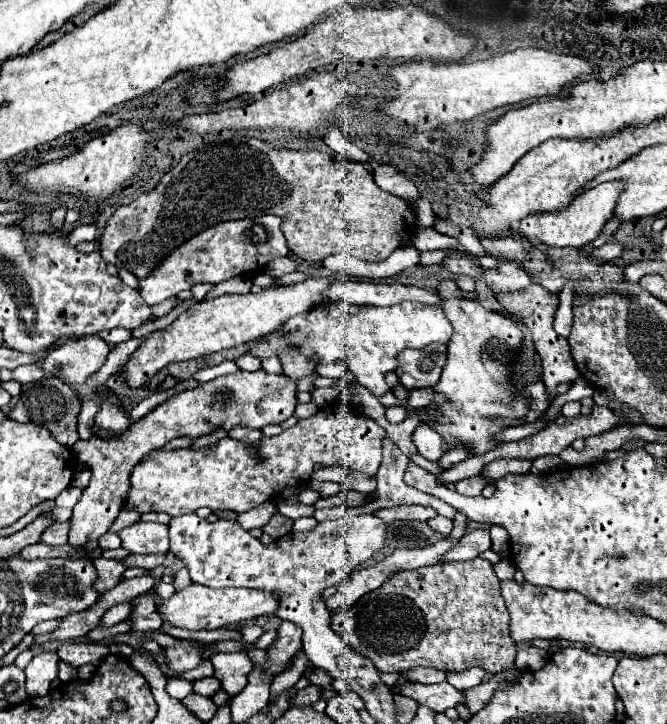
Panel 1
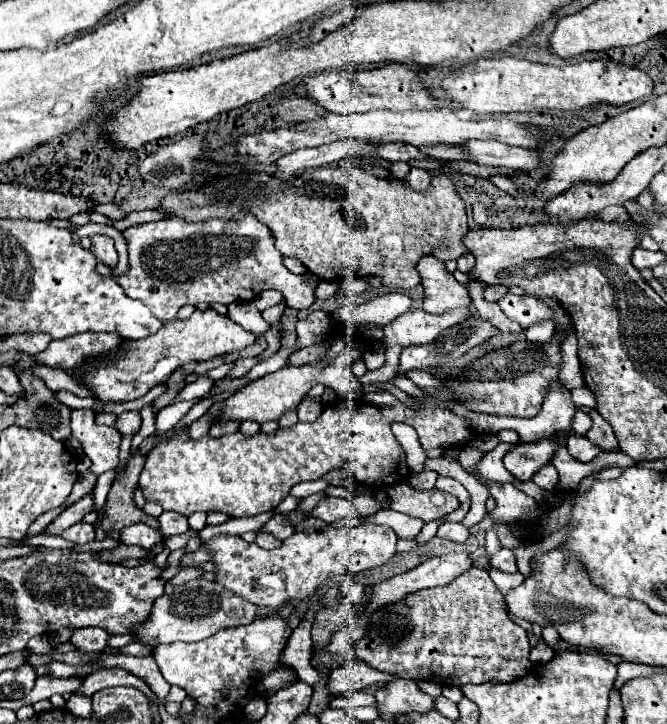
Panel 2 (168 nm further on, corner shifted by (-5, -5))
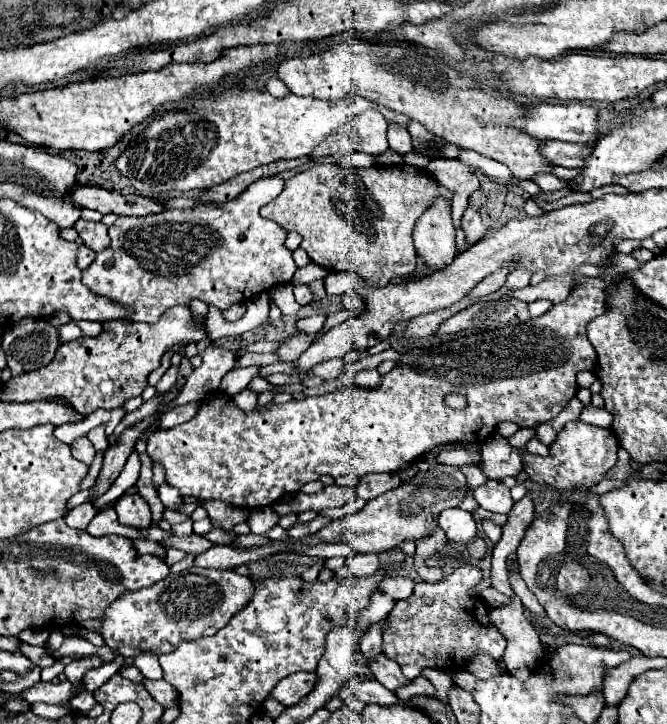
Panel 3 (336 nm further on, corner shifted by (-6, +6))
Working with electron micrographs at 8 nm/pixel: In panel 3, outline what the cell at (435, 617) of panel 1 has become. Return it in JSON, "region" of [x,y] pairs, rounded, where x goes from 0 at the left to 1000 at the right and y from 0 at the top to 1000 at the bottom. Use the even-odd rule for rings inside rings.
{"region":[[[696,779],[678,793],[666,796],[660,804],[627,804],[615,826],[594,831],[591,843],[582,848],[582,865],[576,865],[573,873],[576,903],[600,917],[609,936],[618,939],[630,934],[636,923],[657,923],[672,931],[681,931],[687,925],[696,925],[708,912],[708,906],[714,903],[732,903],[741,912],[753,912],[753,903],[759,898],[756,876],[735,859],[735,851],[729,848],[732,843],[726,843],[717,820],[702,820],[711,818],[720,804],[723,804],[723,787],[711,779]]]}

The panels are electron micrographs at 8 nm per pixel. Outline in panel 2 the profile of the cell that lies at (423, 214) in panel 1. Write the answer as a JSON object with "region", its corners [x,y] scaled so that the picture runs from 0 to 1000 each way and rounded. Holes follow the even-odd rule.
{"region":[[[618,231],[607,249],[616,261],[628,267],[639,267],[643,262],[646,243],[642,235]]]}

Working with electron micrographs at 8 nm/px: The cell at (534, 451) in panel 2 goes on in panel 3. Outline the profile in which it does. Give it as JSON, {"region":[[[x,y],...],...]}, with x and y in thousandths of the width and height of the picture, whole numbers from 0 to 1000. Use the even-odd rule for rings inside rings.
{"region":[[[738,599],[732,608],[720,613],[723,635],[726,635],[726,655],[735,663],[753,663],[759,657],[777,657],[786,649],[786,635],[783,635],[783,619],[765,616],[765,610],[750,602]]]}

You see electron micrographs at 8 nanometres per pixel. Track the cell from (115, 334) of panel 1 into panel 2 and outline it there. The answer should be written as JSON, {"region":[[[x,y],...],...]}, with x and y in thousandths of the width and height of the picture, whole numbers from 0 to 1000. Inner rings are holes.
{"region":[[[118,460],[100,468],[82,468],[67,485],[52,490],[70,507],[88,507],[94,512],[109,512],[112,501],[133,488],[169,485],[178,477],[178,465],[160,460]]]}

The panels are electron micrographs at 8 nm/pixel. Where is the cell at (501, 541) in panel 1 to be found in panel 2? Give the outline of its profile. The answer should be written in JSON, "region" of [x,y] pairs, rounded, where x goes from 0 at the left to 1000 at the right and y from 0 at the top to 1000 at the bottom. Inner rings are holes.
{"region":[[[751,758],[736,769],[736,783],[754,791],[772,791],[775,780],[772,780],[772,767],[763,758]]]}

